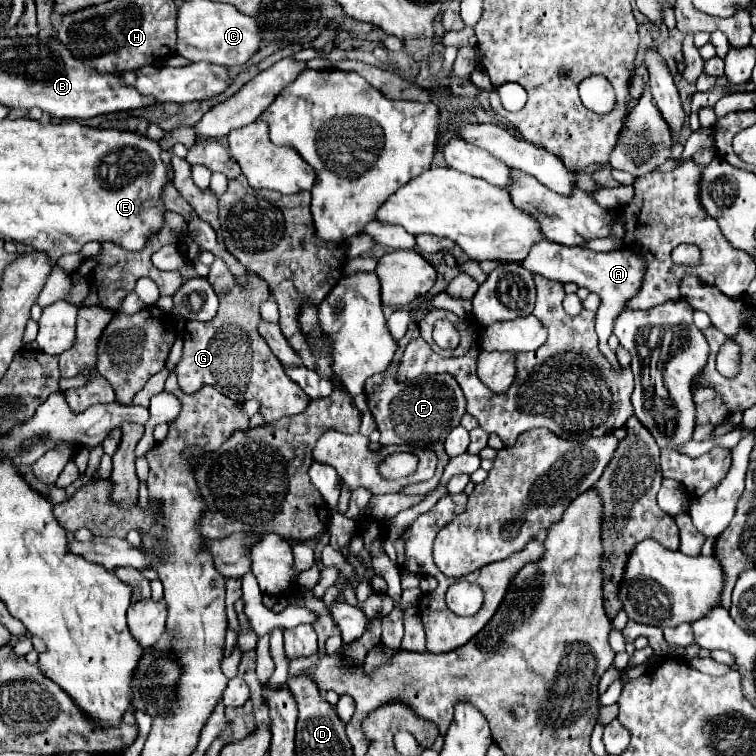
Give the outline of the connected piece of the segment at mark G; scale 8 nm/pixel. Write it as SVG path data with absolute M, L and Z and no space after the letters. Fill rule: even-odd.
M215 258L207 280L215 288L229 288L229 294L219 296L221 304L213 320L187 322L183 336L183 356L175 368L179 388L185 394L193 394L201 386L209 384L237 402L255 398L261 402L261 414L265 416L265 424L275 422L283 416L303 412L311 398L293 380L287 378L283 364L277 360L277 356L273 356L273 352L257 332L257 324L261 320L259 304L269 298L267 284L259 276L249 274L247 290L241 290L235 284L229 268L219 258Z

